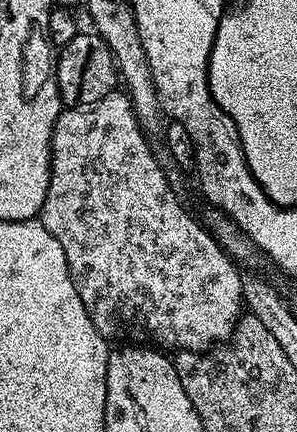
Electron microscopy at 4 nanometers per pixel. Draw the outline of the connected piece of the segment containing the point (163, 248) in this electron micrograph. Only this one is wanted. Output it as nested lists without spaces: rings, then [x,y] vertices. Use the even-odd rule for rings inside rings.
[[[112,91],[104,98],[100,98],[100,102],[96,102],[95,104],[83,108],[78,106],[63,107],[62,112],[58,115],[58,121],[56,122],[54,133],[52,134],[52,146],[50,147],[50,181],[48,182],[46,201],[44,202],[44,206],[40,213],[42,227],[45,235],[50,235],[47,237],[49,237],[53,243],[57,244],[59,248],[64,250],[64,258],[68,262],[68,270],[70,271],[72,282],[76,286],[76,294],[80,294],[80,302],[84,302],[84,310],[88,310],[88,318],[92,318],[92,326],[96,326],[96,330],[101,336],[106,337],[107,341],[115,342],[114,340],[126,340],[122,342],[133,342],[138,346],[157,346],[162,350],[171,350],[170,348],[174,348],[173,350],[205,350],[211,346],[217,346],[229,340],[232,333],[234,333],[234,325],[238,323],[239,315],[244,308],[244,301],[242,299],[242,275],[239,267],[235,264],[235,261],[227,255],[225,249],[214,240],[214,237],[210,235],[209,231],[207,231],[199,221],[198,225],[197,222],[186,213],[185,206],[178,201],[181,200],[179,193],[172,190],[172,186],[166,177],[166,171],[162,169],[159,157],[154,157],[154,152],[150,149],[149,142],[151,143],[147,133],[143,132],[142,125],[138,123],[137,115],[134,113],[134,107],[130,104],[129,95],[127,95],[125,91]]]

